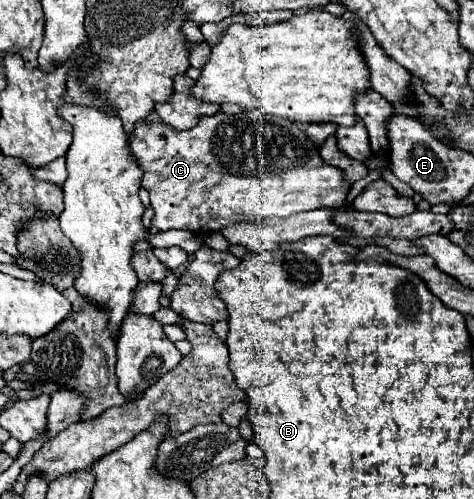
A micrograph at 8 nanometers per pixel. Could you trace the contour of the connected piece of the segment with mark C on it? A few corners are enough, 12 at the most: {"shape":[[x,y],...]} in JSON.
{"shape":[[260,110],[130,148],[160,232],[342,208],[352,186]]}

